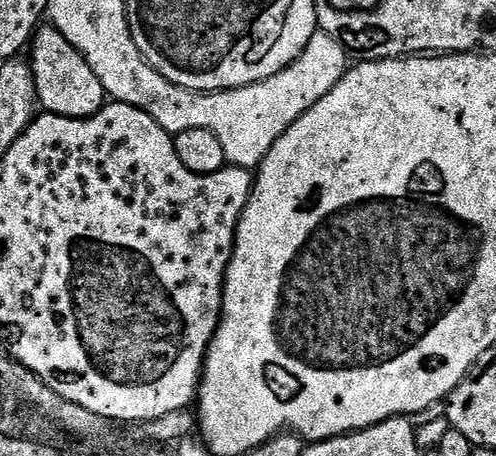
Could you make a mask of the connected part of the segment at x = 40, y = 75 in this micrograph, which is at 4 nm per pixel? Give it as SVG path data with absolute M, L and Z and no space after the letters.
M46 24L39 27L30 43L30 65L35 80L37 103L50 114L89 118L106 104L107 94L85 58L58 30Z

